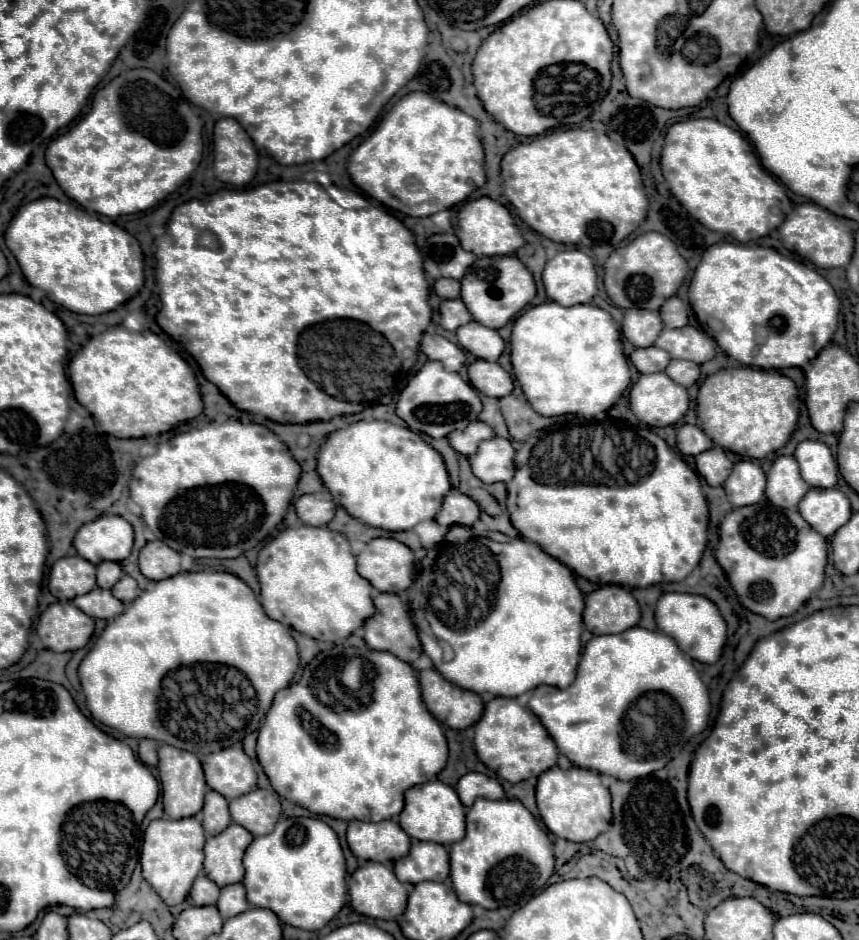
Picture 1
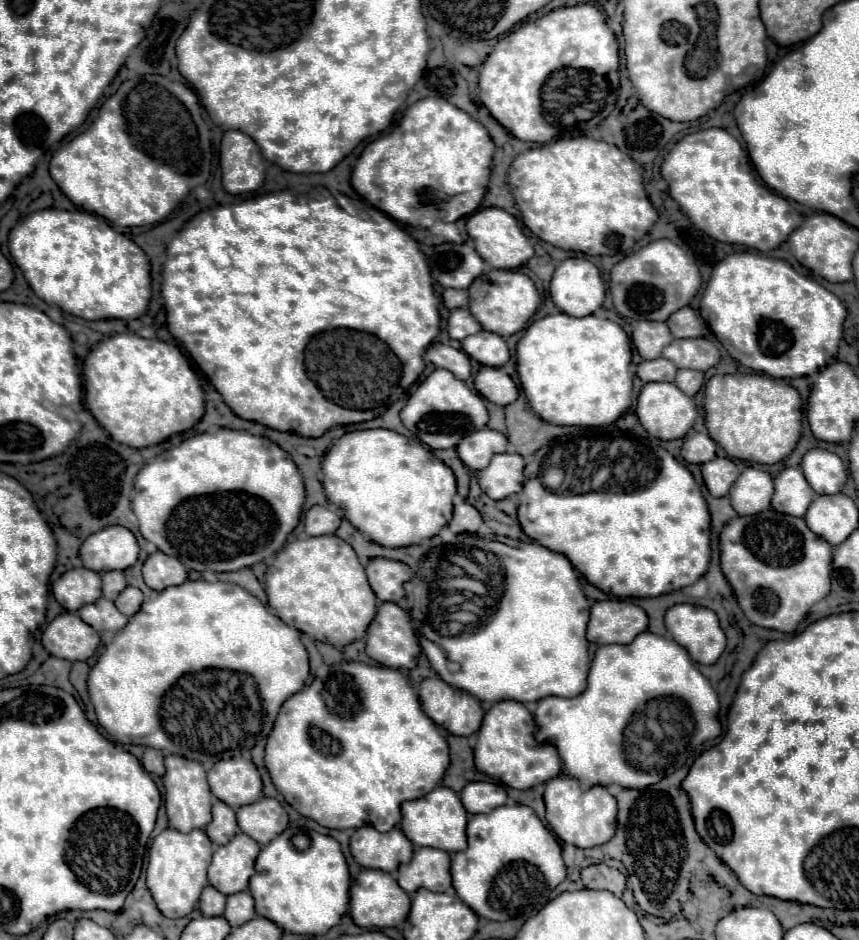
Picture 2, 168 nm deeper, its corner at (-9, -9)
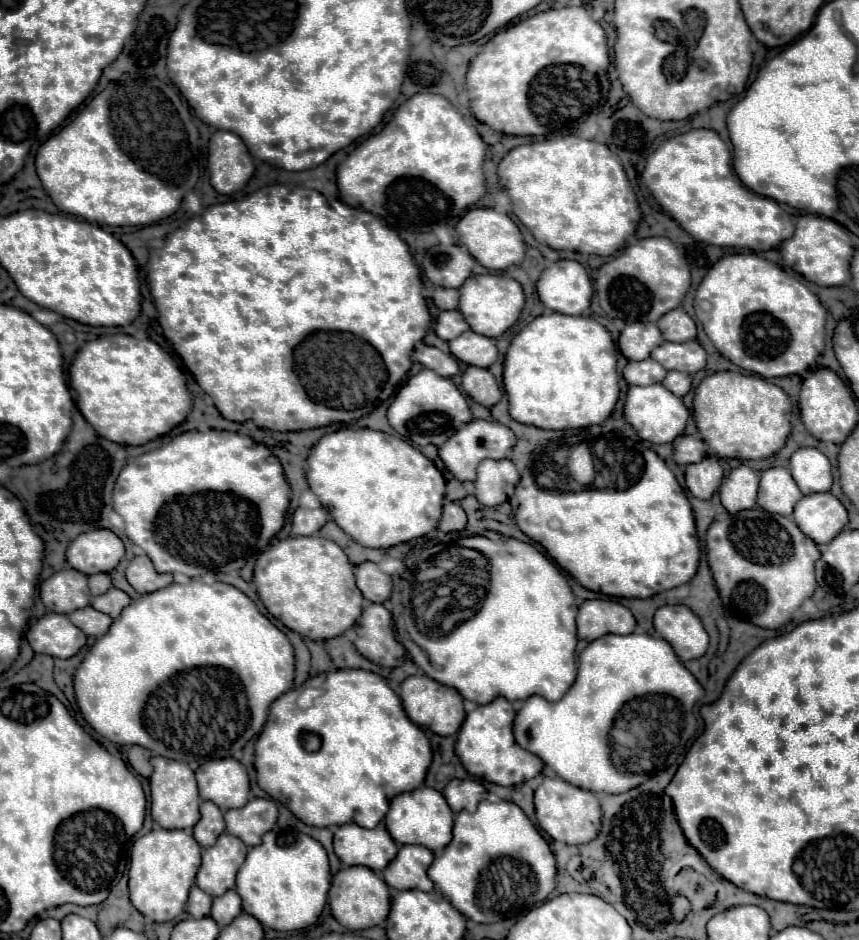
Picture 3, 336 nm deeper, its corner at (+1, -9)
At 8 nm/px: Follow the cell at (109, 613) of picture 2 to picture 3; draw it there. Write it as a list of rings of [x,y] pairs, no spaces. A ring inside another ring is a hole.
[[[85,606],[67,616],[73,624],[77,624],[77,628],[81,628],[89,636],[103,636],[113,622],[109,616],[105,616],[103,612],[97,612],[93,606]]]

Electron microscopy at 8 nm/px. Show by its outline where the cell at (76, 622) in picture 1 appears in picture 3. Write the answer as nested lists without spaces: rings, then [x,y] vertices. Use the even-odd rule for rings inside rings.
[[[49,612],[31,626],[27,640],[37,654],[71,658],[85,646],[87,636],[67,616]]]

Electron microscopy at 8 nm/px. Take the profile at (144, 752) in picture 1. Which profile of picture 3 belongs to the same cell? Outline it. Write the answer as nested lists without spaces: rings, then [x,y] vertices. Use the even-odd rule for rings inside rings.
[[[131,746],[129,752],[127,752],[127,760],[129,760],[131,768],[133,768],[137,774],[141,774],[141,776],[145,776],[145,778],[151,776],[151,772],[153,772],[153,768],[151,768],[151,764],[149,764],[151,752],[149,752],[147,748]]]

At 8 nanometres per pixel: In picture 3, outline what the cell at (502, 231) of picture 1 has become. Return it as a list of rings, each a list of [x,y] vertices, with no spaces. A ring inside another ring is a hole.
[[[471,208],[455,226],[459,234],[459,242],[467,246],[471,256],[489,270],[505,270],[509,266],[521,264],[525,256],[525,242],[517,228],[517,224],[507,216],[493,208]]]

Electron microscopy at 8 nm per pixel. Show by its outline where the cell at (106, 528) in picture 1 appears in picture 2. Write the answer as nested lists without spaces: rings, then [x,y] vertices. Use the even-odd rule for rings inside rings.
[[[107,526],[81,544],[79,556],[83,566],[93,572],[127,570],[137,562],[139,544],[131,530],[123,526]]]

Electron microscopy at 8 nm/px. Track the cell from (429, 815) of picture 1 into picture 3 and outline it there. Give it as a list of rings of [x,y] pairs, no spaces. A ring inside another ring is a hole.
[[[421,786],[391,800],[391,810],[385,816],[385,826],[397,844],[421,844],[429,850],[441,850],[453,838],[453,812],[449,804],[445,804],[445,796],[439,790]]]

